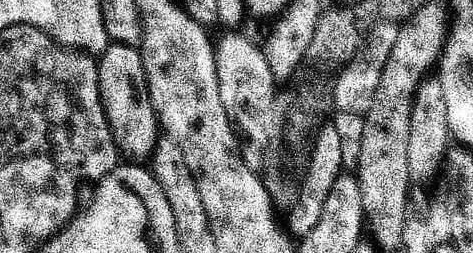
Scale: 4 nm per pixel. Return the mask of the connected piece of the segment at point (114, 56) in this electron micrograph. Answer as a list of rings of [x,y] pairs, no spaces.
[[[110,44],[97,61],[101,102],[113,132],[120,156],[133,163],[145,163],[152,158],[159,140],[157,112],[149,101],[149,84],[140,48]]]

